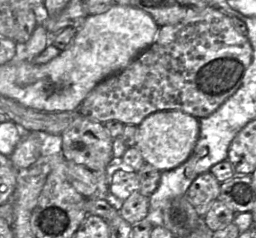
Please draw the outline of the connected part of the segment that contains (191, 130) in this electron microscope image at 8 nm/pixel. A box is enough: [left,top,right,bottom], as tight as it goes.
[135,111,199,172]

